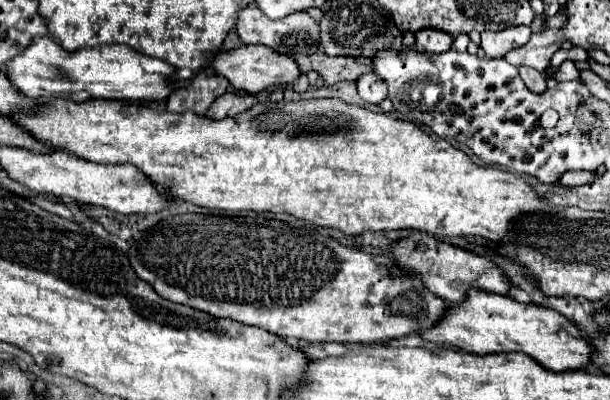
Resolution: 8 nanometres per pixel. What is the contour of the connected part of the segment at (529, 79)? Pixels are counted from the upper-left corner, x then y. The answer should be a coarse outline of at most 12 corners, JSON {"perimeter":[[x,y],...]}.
{"perimeter":[[520,65],[520,77],[534,93],[546,91],[546,75]]}

